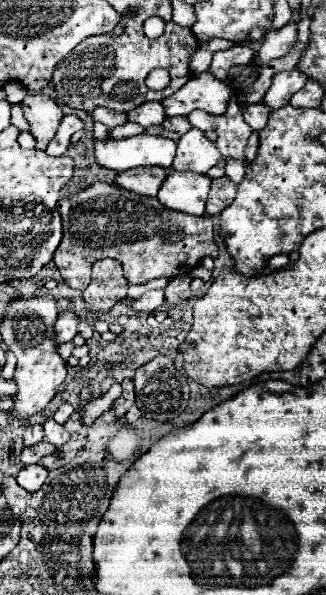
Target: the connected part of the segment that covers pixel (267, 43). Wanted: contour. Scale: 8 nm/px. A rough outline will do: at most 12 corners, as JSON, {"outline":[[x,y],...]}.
{"outline":[[296,23],[266,33],[254,63],[286,55],[296,43]]}

